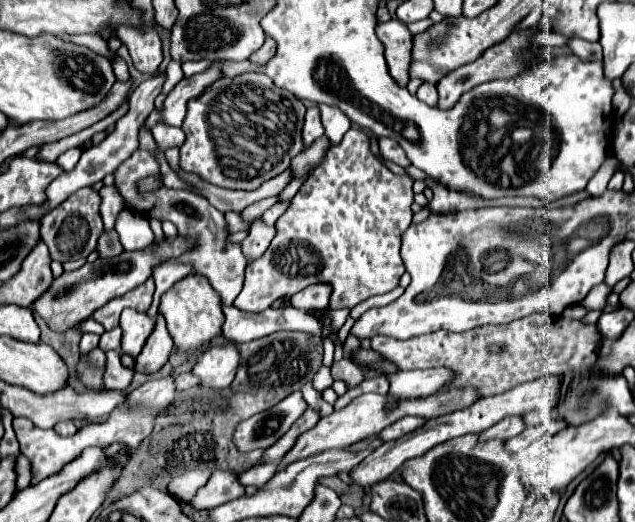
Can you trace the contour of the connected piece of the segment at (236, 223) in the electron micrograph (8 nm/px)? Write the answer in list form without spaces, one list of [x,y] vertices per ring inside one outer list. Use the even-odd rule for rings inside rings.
[[[229,210],[229,212],[225,212],[225,218],[227,218],[227,224],[229,224],[229,232],[249,230],[249,226],[251,226],[251,222],[247,222],[247,220],[241,218],[241,212]]]

